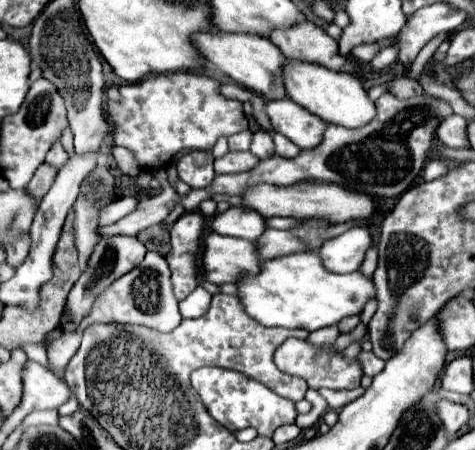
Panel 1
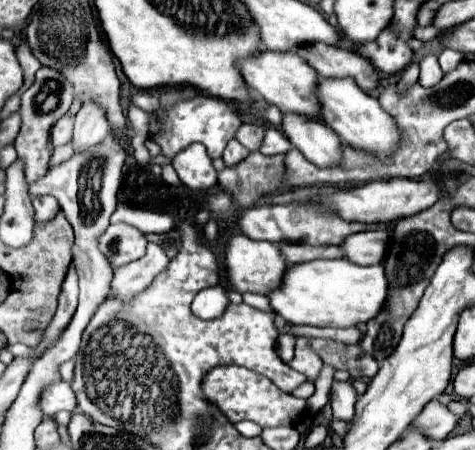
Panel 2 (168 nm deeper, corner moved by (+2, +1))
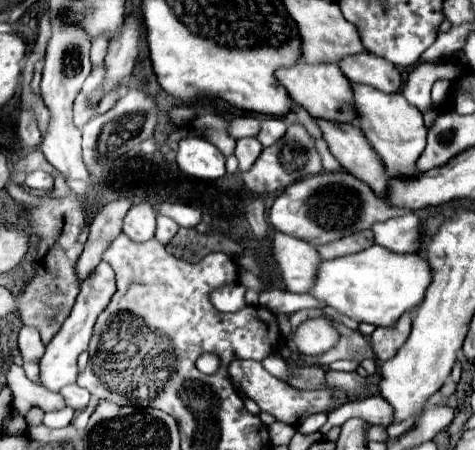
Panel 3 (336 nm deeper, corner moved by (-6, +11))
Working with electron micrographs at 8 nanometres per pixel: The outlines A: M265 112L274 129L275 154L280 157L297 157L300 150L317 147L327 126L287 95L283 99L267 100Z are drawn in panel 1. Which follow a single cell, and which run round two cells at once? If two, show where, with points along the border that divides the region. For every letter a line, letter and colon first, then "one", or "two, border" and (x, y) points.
A: two, border (273, 132), (280, 132), (301, 149)

